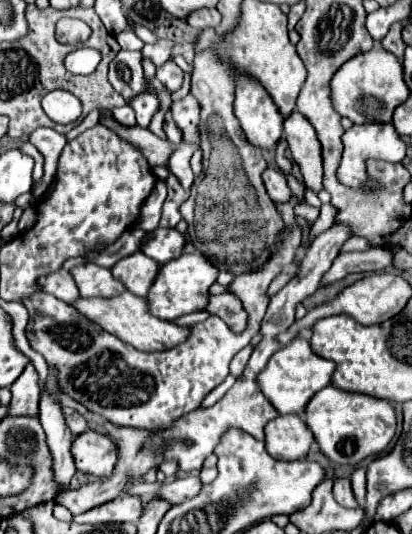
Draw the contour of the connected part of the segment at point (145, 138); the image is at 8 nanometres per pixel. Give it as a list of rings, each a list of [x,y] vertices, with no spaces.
[[[101,111],[101,123],[115,129],[119,133],[119,137],[131,141],[147,159],[151,165],[161,165],[167,167],[169,157],[173,155],[173,145],[167,139],[161,139],[157,135],[153,135],[149,129],[143,127],[123,127],[119,125],[107,111]]]

